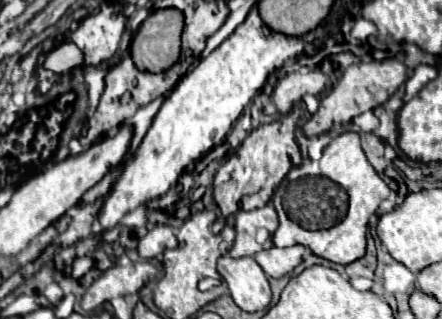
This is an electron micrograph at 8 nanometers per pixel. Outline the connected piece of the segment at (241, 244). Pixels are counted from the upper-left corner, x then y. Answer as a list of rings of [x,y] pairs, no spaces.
[[[272,203],[264,205],[262,209],[254,211],[238,211],[236,213],[236,241],[230,249],[232,257],[244,257],[244,255],[254,255],[264,249],[264,245],[256,243],[256,233],[258,229],[268,229],[270,233],[276,231],[278,227],[278,217],[274,213]]]

